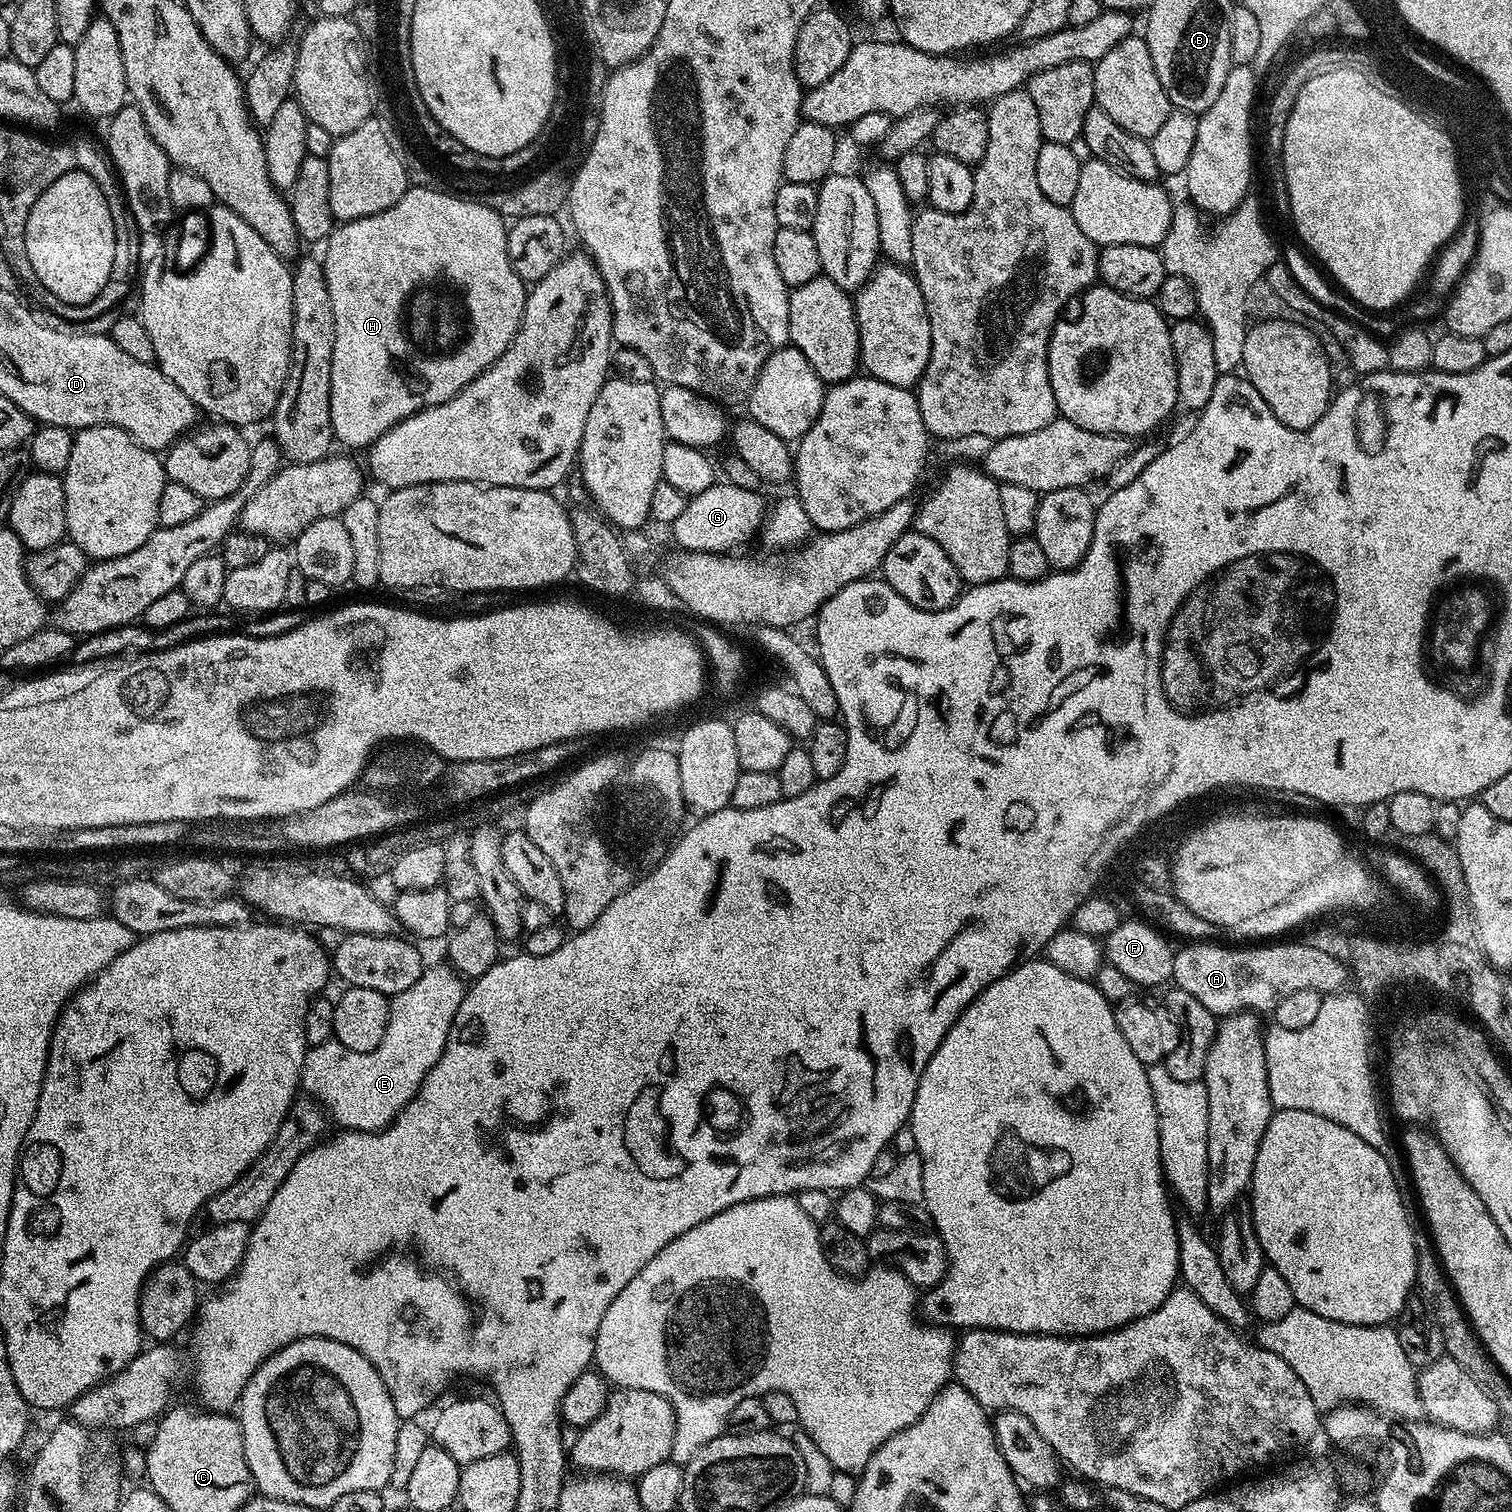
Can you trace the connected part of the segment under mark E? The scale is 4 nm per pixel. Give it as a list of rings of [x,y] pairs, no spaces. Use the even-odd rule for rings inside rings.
[[[447,963],[425,967],[422,978],[410,990],[391,997],[386,1034],[382,1034],[382,1042],[374,1050],[346,1050],[335,1038],[311,1045],[302,1062],[300,1088],[308,1091],[305,1093],[335,1123],[337,1120],[341,1129],[382,1131],[416,1097],[426,1074],[442,1058],[454,1014],[462,1006],[465,991],[460,973]]]

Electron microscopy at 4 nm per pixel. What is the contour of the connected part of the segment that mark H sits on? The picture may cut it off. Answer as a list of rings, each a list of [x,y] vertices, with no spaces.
[[[409,187],[408,191],[386,210],[370,218],[358,218],[333,227],[331,236],[323,245],[324,277],[326,290],[330,290],[330,310],[334,310],[334,358],[332,359],[332,397],[330,418],[332,434],[348,448],[367,449],[382,434],[386,434],[398,422],[423,408],[446,402],[460,393],[474,378],[481,376],[489,364],[494,363],[510,346],[520,329],[524,317],[525,281],[514,270],[508,257],[508,228],[505,217],[494,209],[479,204],[463,195],[451,196],[448,192],[436,192],[435,187]]]

